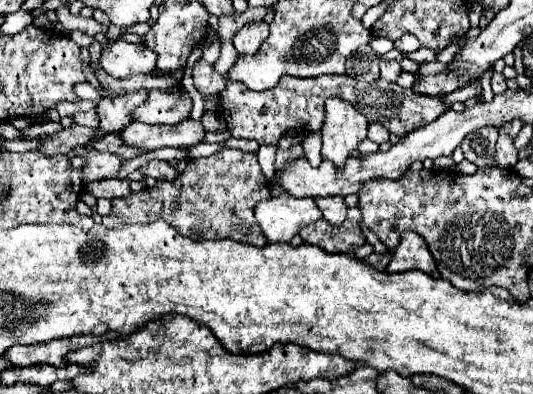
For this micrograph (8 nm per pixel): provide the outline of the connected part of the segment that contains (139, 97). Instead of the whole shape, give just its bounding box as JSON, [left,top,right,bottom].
[96,90,148,132]

